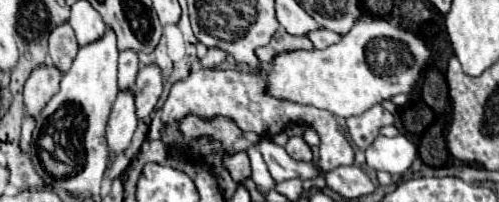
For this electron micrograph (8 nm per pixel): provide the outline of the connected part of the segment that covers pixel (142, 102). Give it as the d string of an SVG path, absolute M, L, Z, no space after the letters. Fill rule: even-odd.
M155 65L143 67L137 75L137 87L135 87L135 113L139 119L151 115L161 91L163 91L163 77L159 67Z

